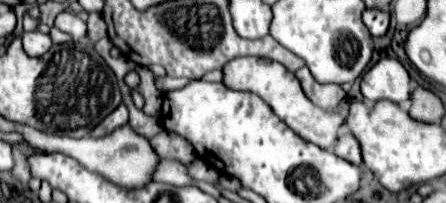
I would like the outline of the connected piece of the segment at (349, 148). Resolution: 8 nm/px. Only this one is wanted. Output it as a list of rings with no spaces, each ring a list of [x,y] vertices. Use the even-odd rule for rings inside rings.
[[[346,129],[340,133],[340,137],[338,137],[338,141],[336,141],[336,145],[334,145],[332,151],[334,151],[338,157],[350,161],[352,165],[360,165],[360,163],[362,163],[360,145],[358,145],[358,141],[354,139],[354,135],[352,135],[350,131],[346,131]]]

